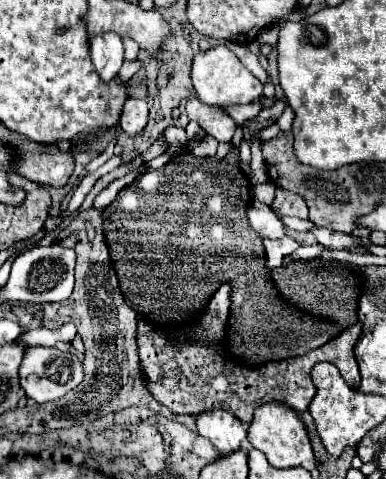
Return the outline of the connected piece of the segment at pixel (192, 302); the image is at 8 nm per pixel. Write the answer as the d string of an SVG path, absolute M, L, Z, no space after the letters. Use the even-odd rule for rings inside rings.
M231 149L223 159L197 157L191 151L183 151L161 169L137 177L135 183L119 191L117 199L103 211L103 231L111 247L111 261L117 271L123 297L139 315L151 319L153 323L181 321L191 317L207 305L207 299L219 289L221 283L231 283L233 301L229 349L233 355L259 365L317 349L337 337L341 329L335 323L317 319L315 315L293 307L279 295L279 289L269 275L263 241L251 229L245 215L245 209L251 201L249 185L249 179L245 179L245 173L239 167L237 149Z

